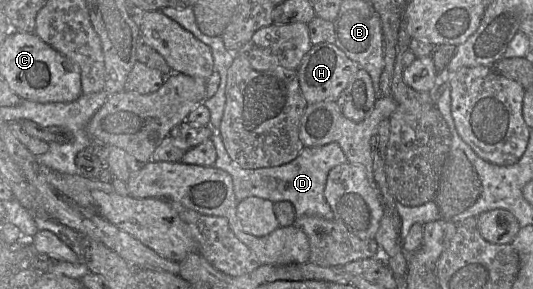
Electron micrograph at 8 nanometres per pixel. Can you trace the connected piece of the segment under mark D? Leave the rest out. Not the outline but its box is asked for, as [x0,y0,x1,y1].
[210,130,348,221]

